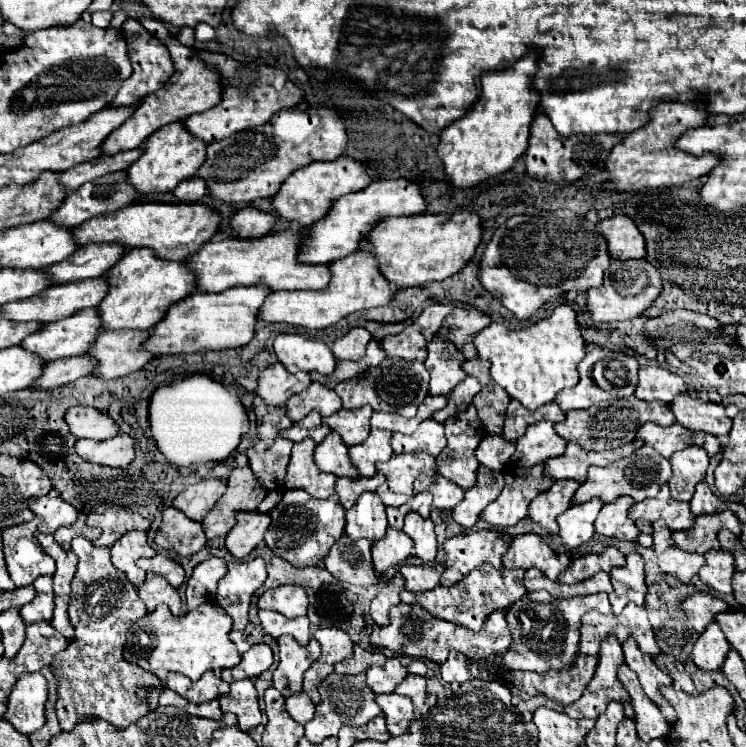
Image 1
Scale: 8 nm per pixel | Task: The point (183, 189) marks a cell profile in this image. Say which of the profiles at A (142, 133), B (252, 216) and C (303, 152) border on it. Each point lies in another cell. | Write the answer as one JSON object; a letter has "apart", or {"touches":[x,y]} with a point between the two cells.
{"A":"apart","B":"apart","C":{"touches":[203,181]}}

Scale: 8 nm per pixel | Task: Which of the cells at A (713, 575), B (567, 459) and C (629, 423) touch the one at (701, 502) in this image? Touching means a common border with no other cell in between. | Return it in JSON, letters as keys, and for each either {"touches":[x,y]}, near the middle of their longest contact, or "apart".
{"A":"apart","B":"apart","C":"apart"}

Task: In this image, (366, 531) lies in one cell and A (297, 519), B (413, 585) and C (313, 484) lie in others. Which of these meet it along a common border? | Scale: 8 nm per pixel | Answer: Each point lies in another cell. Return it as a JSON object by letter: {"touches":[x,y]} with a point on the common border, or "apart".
{"A":{"touches":[345,521]},"B":"apart","C":"apart"}

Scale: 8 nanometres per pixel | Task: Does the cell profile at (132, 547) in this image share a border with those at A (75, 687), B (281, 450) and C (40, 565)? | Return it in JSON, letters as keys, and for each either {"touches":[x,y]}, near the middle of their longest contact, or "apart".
{"A":{"touches":[121,570]},"B":"apart","C":"apart"}

